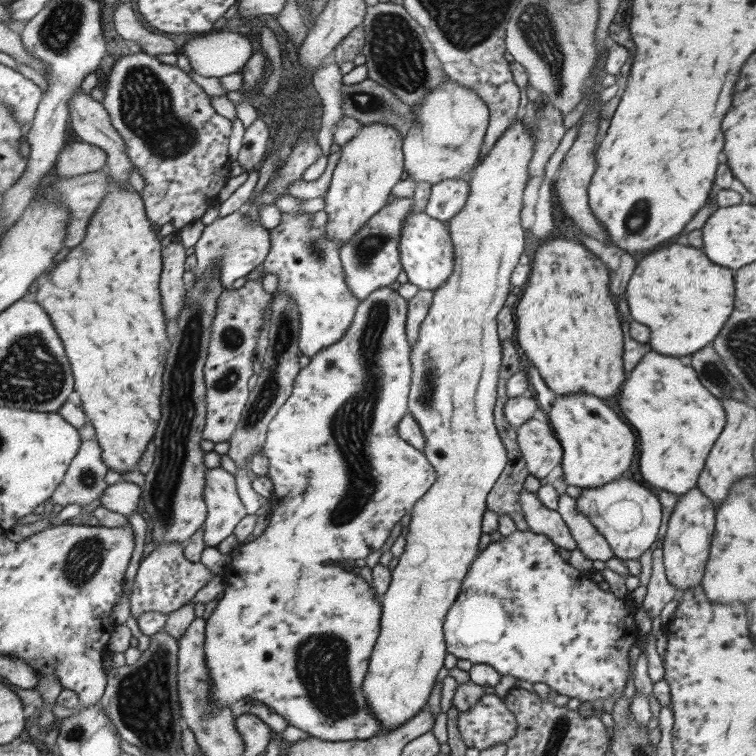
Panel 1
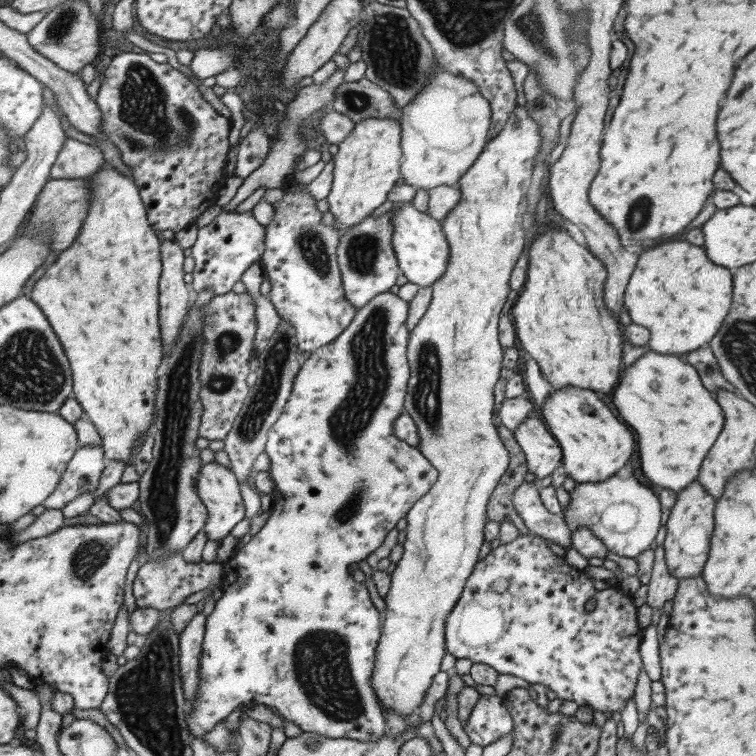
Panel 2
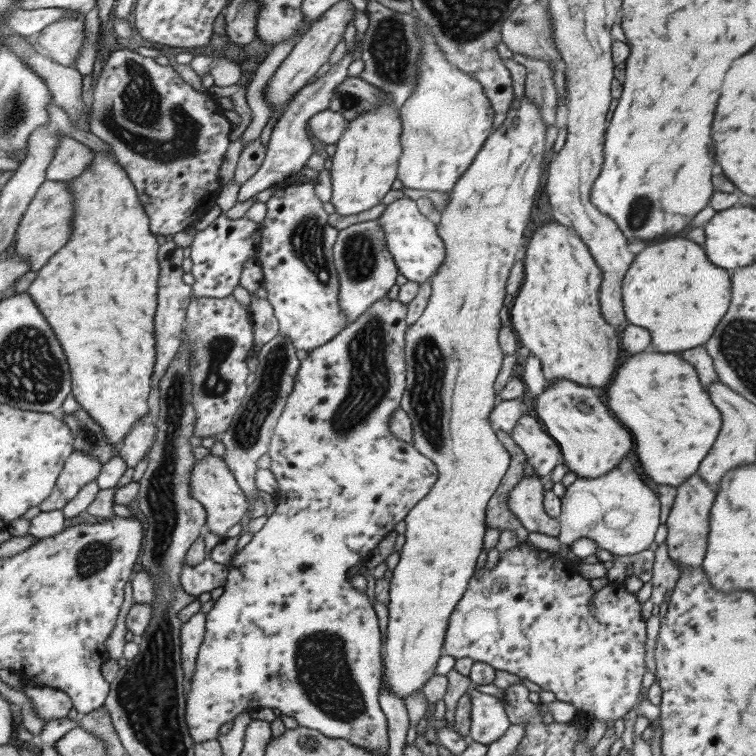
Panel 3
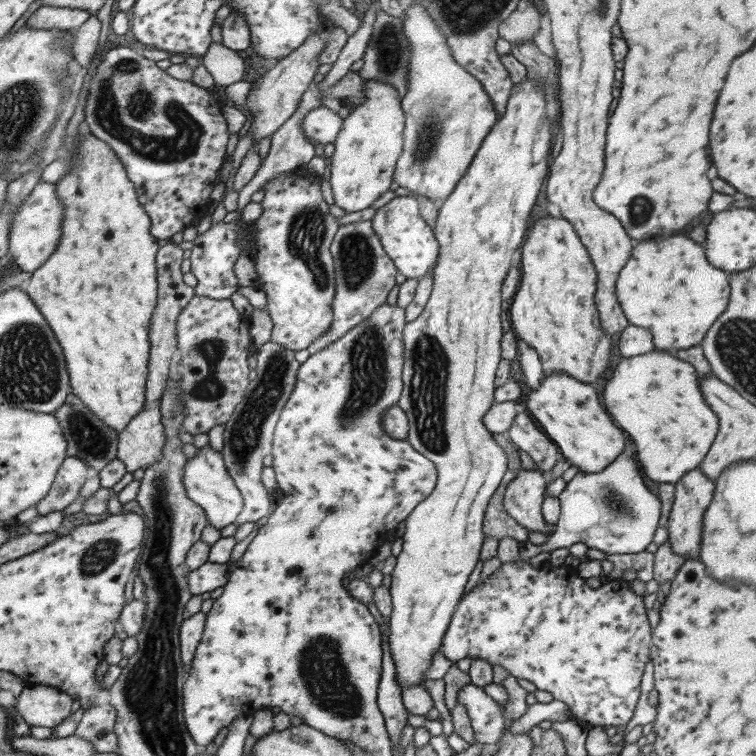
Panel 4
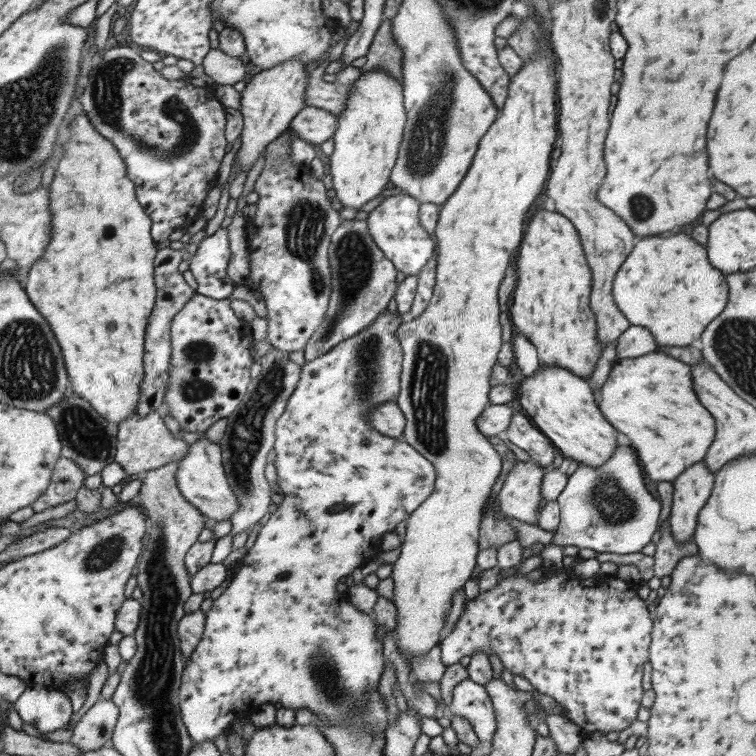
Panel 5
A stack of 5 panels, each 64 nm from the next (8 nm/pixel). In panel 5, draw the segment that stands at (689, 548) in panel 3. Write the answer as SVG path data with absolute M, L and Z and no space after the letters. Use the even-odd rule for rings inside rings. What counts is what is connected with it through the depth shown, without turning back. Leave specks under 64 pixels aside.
M704 460L689 466L673 480L673 503L668 524L679 543L694 541L698 513L713 489L715 474Z

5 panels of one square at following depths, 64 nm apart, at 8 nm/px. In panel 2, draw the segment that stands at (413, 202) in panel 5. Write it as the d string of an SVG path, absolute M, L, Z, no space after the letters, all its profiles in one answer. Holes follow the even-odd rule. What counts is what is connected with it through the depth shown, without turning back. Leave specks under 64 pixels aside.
M411 202L396 204L396 206L398 208L391 214L392 248L401 274L420 288L431 287L438 278L446 274L446 268L450 262L449 244L443 233L442 225L428 212L418 212Z

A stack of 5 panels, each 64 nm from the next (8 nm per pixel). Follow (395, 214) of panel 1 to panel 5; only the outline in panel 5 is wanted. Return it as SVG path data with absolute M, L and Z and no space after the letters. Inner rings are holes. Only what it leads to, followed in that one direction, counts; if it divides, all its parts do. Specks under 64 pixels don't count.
M344 220L332 233L328 249L332 272L332 286L324 318L304 345L304 360L312 362L319 355L330 352L337 344L368 328L387 310L388 302L397 289L394 264L386 259L370 236L367 222Z

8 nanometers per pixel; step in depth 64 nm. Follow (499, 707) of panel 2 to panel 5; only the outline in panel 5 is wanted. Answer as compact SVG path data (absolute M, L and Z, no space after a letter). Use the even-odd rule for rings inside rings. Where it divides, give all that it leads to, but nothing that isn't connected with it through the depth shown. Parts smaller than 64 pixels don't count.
M470 679L464 680L455 688L447 711L449 715L463 716L471 722L480 741L492 742L497 729L497 718L485 686Z

